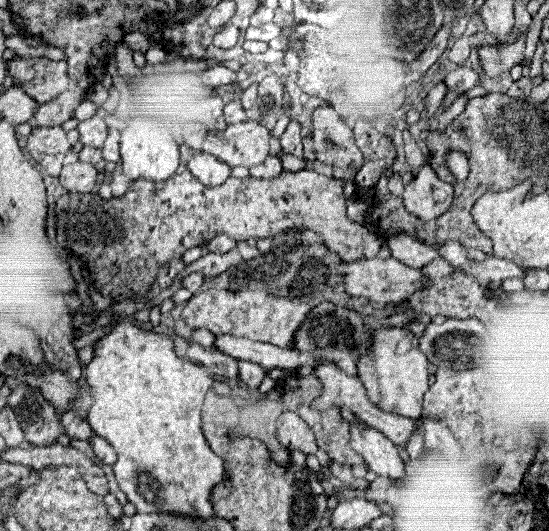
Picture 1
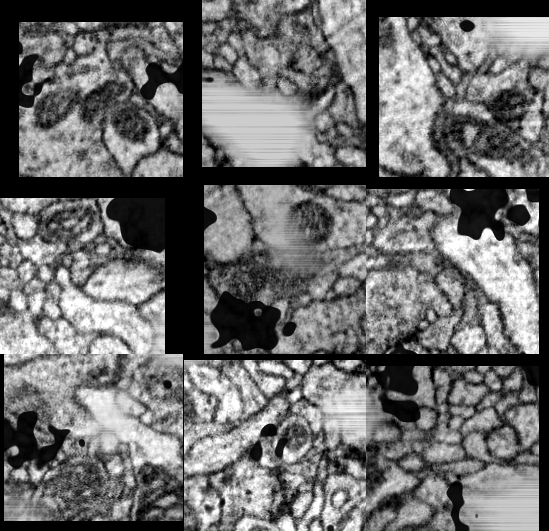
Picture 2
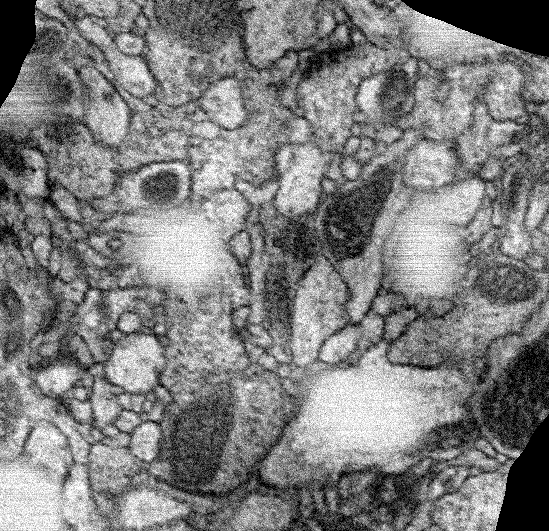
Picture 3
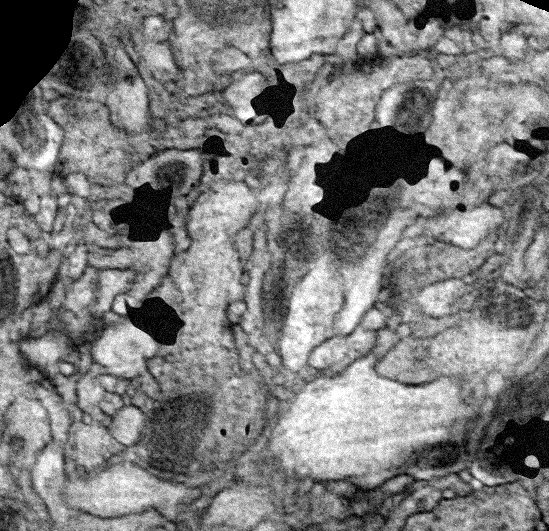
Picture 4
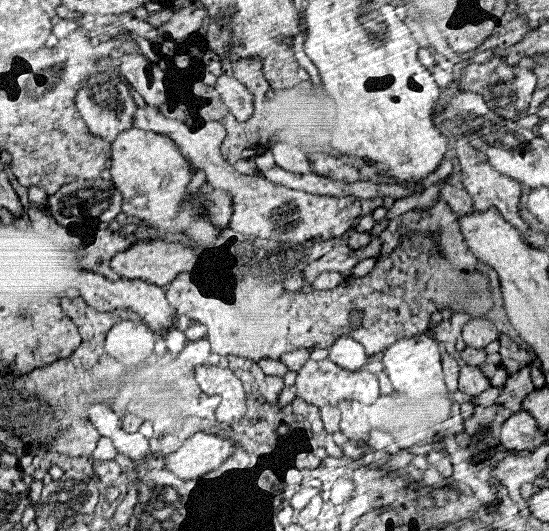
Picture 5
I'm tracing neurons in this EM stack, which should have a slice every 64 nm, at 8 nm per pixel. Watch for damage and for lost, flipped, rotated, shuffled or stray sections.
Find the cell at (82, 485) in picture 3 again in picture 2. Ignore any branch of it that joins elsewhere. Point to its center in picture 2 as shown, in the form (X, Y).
(527, 421)

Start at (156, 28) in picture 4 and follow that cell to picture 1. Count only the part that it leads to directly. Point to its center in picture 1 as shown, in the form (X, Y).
(460, 79)

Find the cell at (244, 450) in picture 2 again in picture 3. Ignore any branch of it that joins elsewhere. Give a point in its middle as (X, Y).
(107, 117)

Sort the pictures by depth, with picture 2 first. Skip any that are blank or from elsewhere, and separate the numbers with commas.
2, 5, 1, 4, 3

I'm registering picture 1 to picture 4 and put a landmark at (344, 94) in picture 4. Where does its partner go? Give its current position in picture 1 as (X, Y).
(459, 280)

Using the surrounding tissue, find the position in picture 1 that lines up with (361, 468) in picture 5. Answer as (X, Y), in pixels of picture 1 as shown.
(207, 56)

